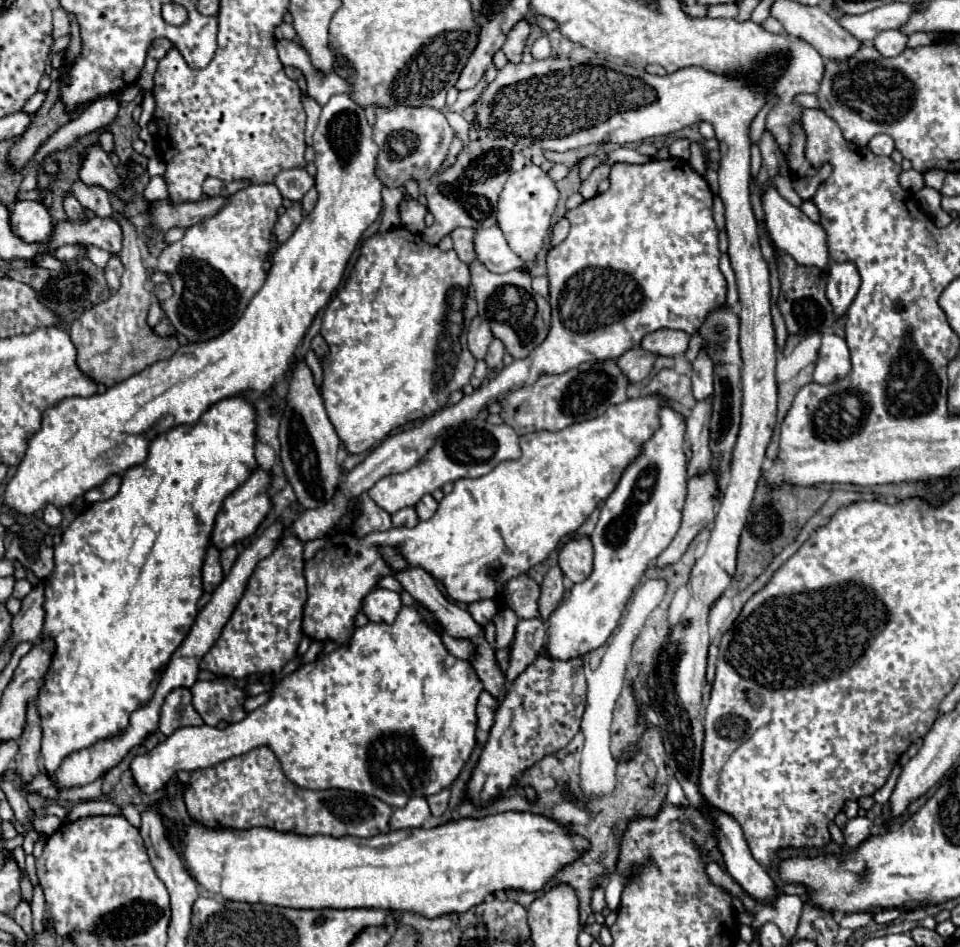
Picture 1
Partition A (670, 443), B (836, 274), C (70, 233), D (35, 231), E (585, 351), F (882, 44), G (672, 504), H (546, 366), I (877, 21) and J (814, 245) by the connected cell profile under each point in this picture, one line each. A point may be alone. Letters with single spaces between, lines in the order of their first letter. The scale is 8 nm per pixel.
A G
B
C
D
E H
F
I
J

